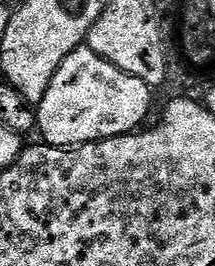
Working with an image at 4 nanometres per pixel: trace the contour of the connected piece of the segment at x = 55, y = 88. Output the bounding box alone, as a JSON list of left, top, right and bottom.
[36,46,150,148]

